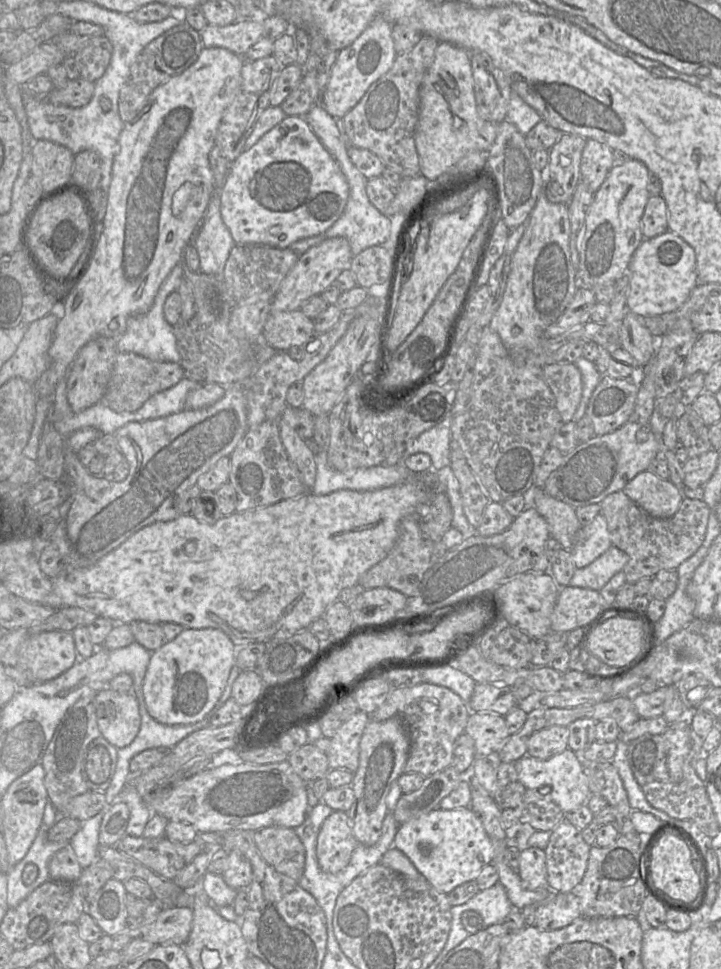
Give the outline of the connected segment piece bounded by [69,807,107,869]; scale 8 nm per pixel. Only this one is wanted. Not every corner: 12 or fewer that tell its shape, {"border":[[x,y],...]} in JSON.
{"border":[[107,807],[81,823],[69,841],[80,866],[100,859],[100,826]]}

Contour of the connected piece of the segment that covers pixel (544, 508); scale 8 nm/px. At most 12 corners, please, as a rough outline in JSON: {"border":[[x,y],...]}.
{"border":[[536,487],[535,509],[550,536],[570,550],[575,508]]}

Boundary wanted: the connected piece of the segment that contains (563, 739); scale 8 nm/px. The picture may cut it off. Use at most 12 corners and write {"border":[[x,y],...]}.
{"border":[[568,728],[533,733],[527,755],[549,759],[568,748]]}

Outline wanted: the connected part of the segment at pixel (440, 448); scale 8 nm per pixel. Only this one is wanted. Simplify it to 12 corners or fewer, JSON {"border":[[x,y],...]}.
{"border":[[450,411],[409,441],[405,456],[428,454],[434,471],[449,466]]}

